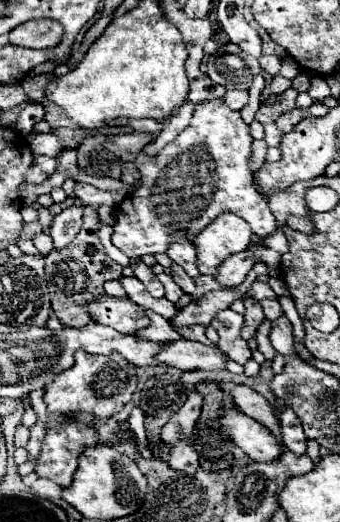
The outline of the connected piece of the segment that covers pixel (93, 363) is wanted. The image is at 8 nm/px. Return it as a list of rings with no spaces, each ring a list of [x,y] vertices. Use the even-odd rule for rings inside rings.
[[[76,351],[74,367],[56,375],[52,383],[48,383],[44,393],[44,403],[50,411],[66,417],[74,411],[92,413],[96,419],[108,419],[116,415],[136,391],[136,367],[128,363],[122,355],[84,355],[84,351]]]

